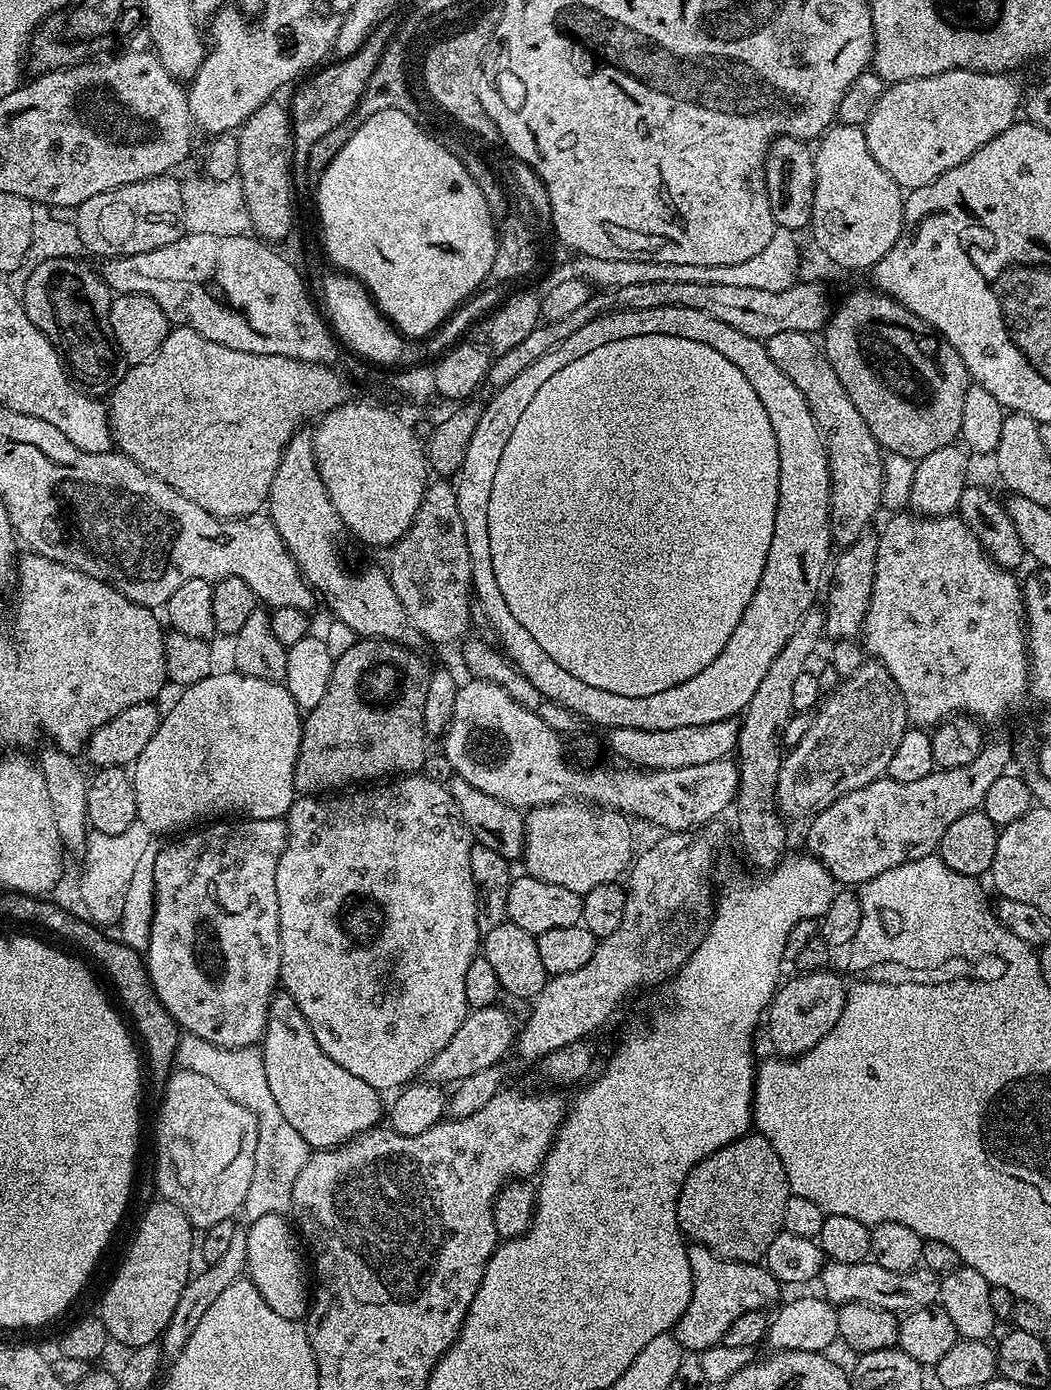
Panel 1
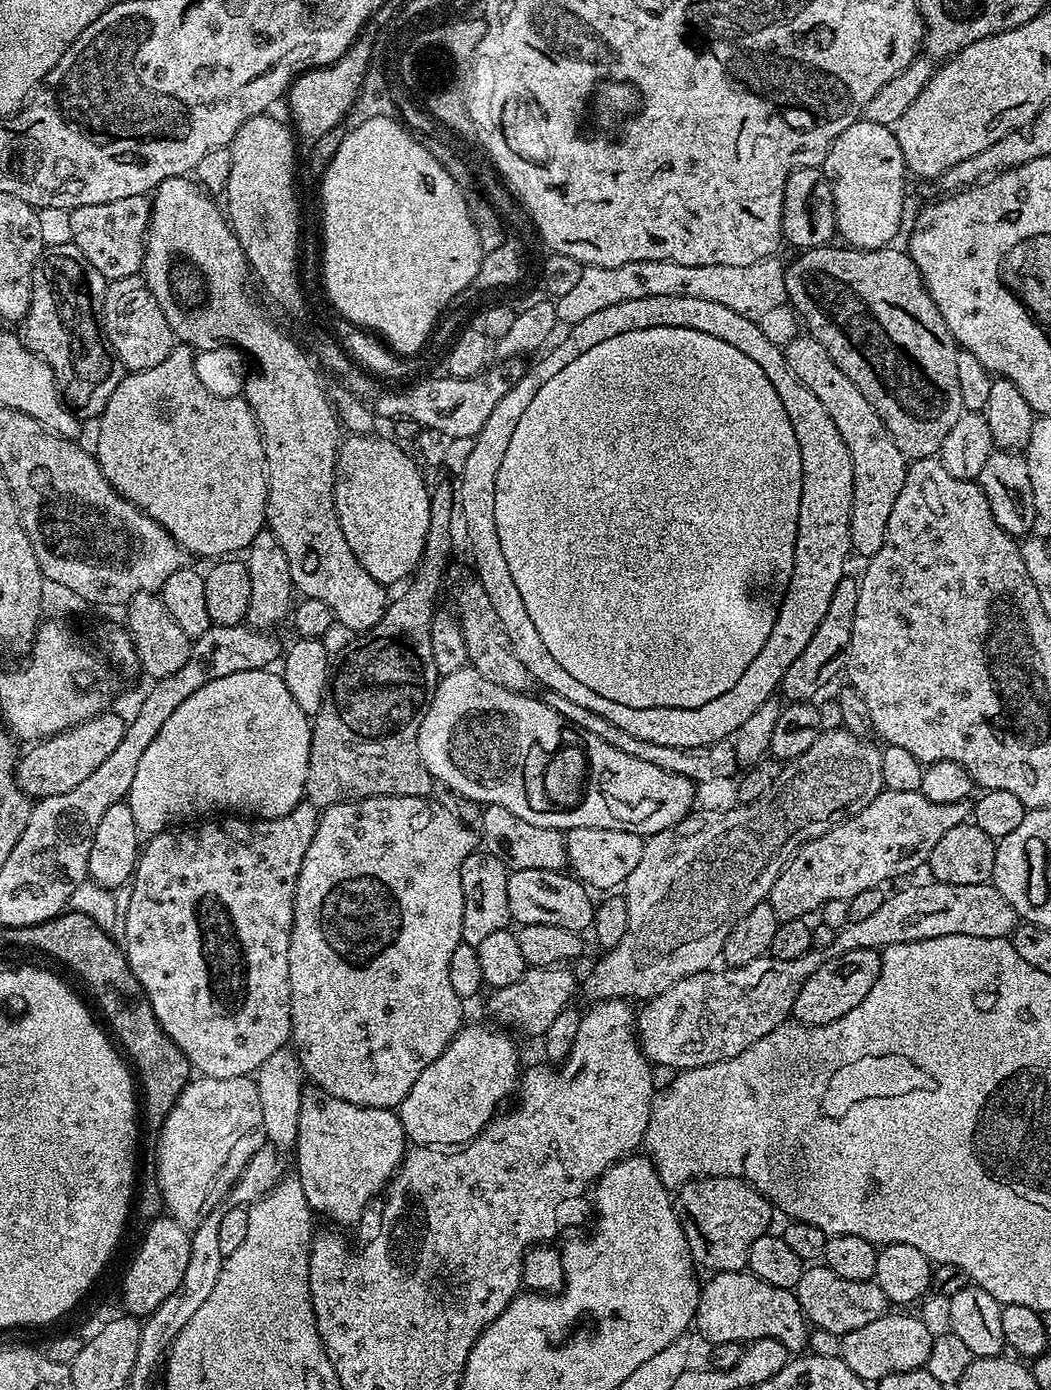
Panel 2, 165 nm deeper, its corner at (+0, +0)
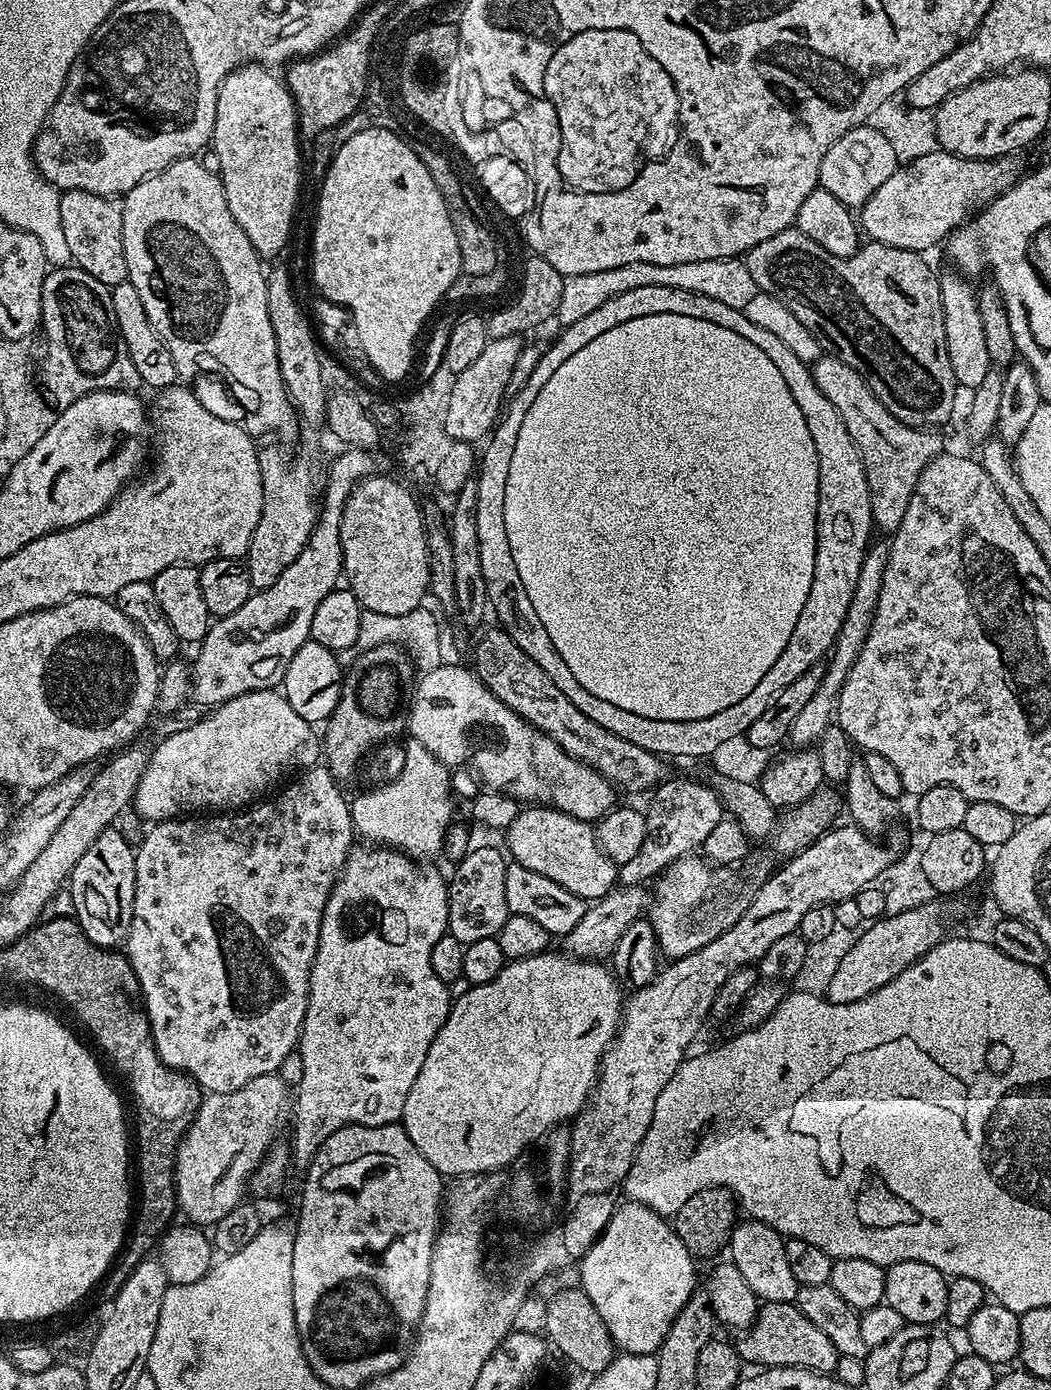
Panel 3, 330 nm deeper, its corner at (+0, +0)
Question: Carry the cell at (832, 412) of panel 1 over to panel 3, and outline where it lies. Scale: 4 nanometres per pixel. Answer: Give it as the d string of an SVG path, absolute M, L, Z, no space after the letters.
M821 354L811 361L810 367L818 390L822 390L822 394L830 398L834 410L842 414L842 422L846 422L846 430L850 430L850 438L854 438L860 451L866 482L870 486L873 525L885 534L896 532L906 514L906 506L910 506L910 498L918 486L922 470L926 470L929 462L945 451L943 438L939 436L939 431L912 428L894 418L894 414L878 402L862 374L858 374L858 370L850 370L850 366L836 356Z

